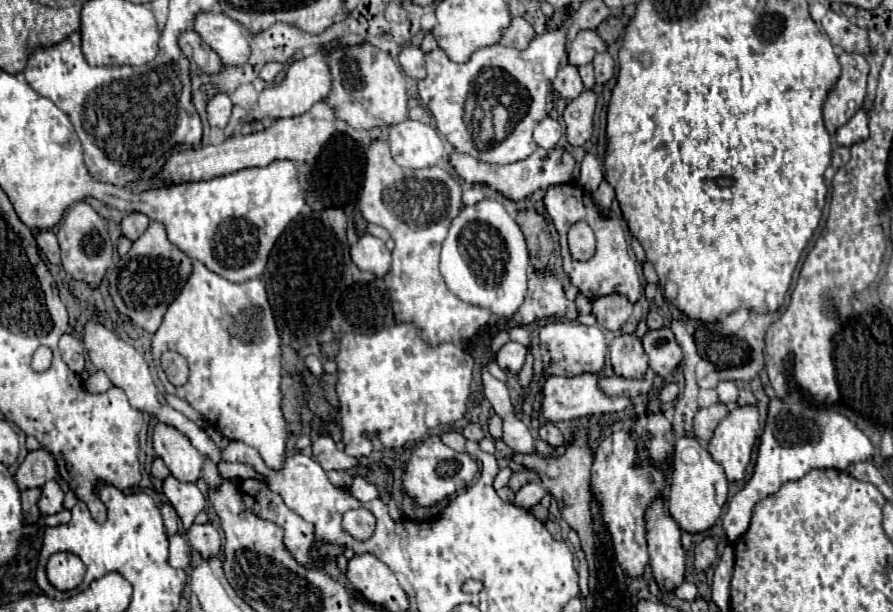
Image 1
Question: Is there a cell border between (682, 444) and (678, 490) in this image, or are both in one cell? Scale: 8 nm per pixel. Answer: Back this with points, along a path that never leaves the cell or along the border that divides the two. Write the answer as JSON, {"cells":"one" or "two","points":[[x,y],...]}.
{"cells":"one","points":[[678,463]]}

